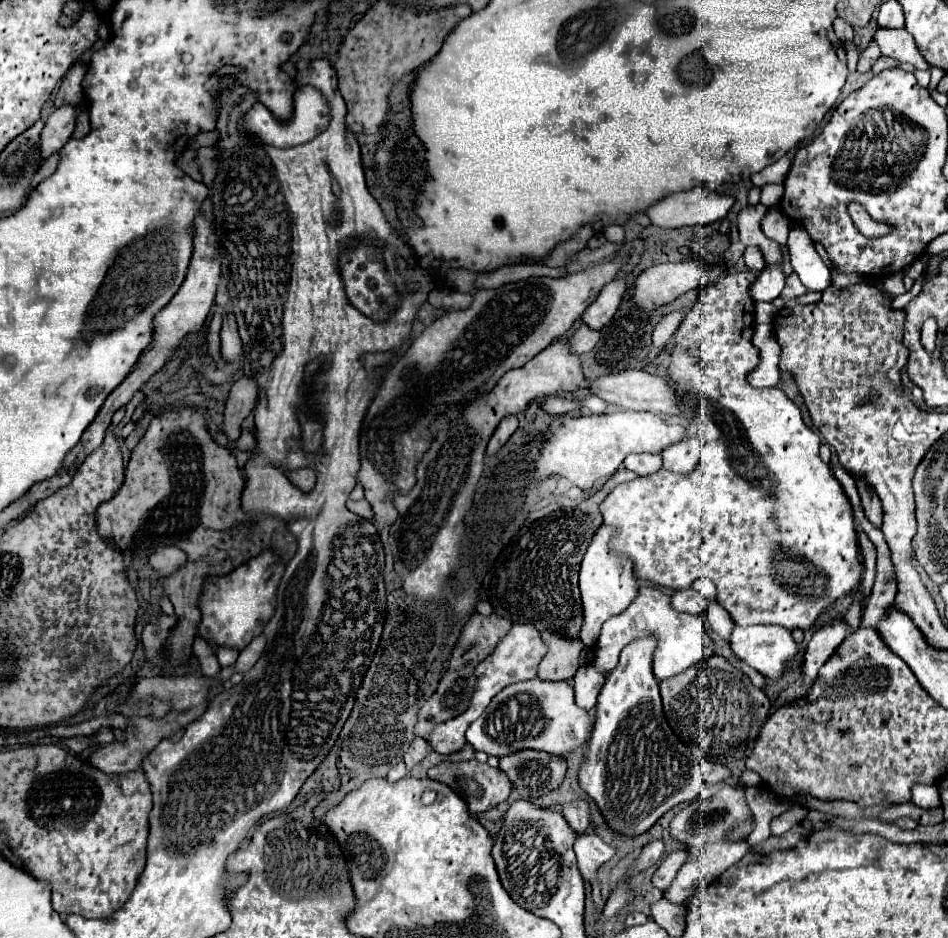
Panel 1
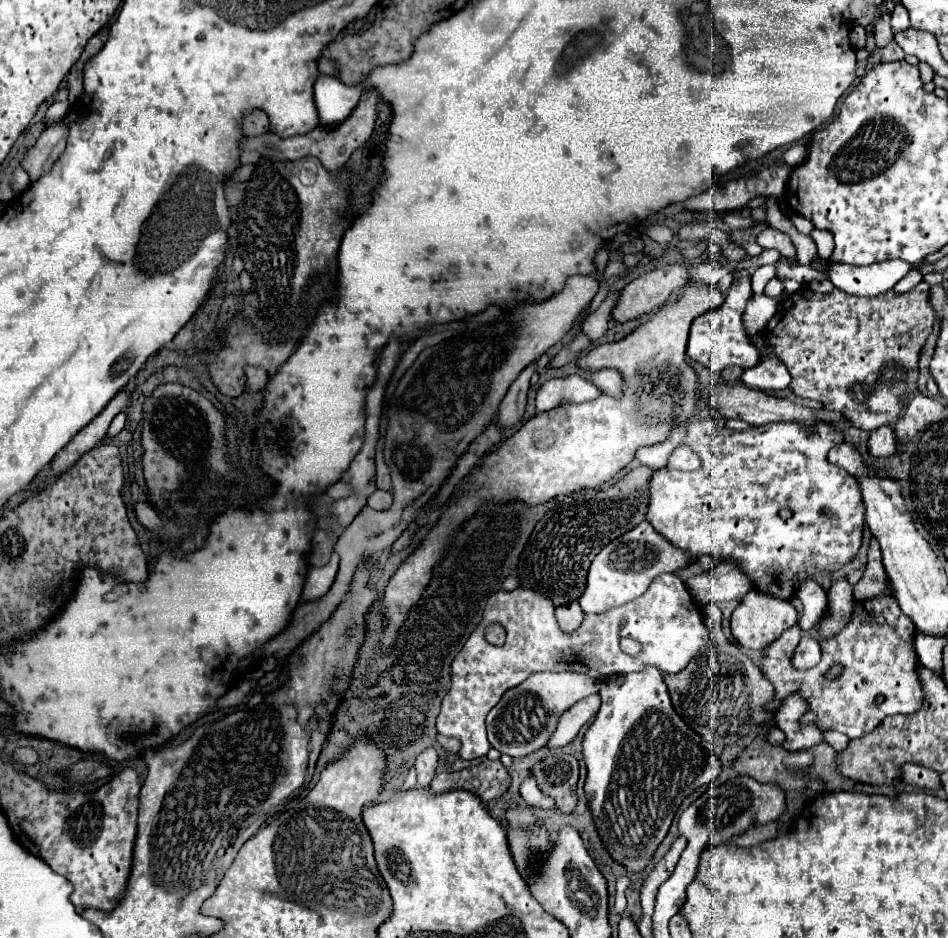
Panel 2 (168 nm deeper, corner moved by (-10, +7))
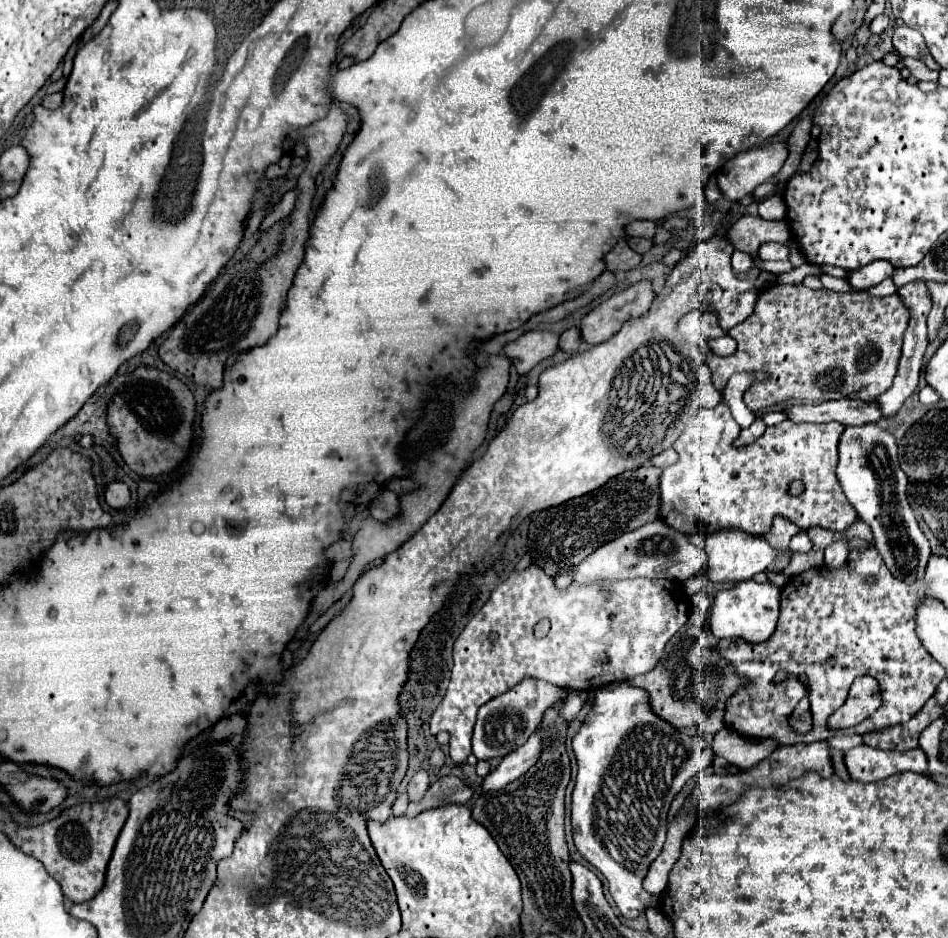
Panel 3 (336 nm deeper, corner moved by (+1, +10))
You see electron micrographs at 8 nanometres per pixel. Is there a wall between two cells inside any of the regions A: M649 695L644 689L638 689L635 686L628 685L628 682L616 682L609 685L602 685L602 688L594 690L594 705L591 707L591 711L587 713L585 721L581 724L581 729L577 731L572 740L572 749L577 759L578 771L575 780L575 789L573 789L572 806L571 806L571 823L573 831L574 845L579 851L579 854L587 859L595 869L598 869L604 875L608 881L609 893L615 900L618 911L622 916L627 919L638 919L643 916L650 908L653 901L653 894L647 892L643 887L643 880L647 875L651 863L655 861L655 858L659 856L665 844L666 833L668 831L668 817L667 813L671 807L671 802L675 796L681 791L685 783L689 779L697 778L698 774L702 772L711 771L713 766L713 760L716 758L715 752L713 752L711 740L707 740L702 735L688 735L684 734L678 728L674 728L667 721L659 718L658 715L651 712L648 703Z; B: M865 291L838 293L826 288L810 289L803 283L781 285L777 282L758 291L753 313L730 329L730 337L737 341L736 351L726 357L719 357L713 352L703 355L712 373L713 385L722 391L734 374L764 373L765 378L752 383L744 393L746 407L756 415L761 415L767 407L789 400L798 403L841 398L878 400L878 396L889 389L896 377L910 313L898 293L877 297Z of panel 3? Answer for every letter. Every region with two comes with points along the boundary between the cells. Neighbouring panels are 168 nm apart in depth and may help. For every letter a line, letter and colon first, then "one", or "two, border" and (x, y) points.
A: one
B: one

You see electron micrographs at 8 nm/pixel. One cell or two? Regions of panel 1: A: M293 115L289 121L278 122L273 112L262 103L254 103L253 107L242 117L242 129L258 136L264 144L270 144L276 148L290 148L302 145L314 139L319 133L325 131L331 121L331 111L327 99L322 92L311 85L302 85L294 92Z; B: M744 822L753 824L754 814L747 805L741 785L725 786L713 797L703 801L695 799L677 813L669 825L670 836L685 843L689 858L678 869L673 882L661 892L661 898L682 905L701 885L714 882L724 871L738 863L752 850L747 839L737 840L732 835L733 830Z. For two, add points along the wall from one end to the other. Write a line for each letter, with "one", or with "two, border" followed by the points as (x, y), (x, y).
A: one
B: one

